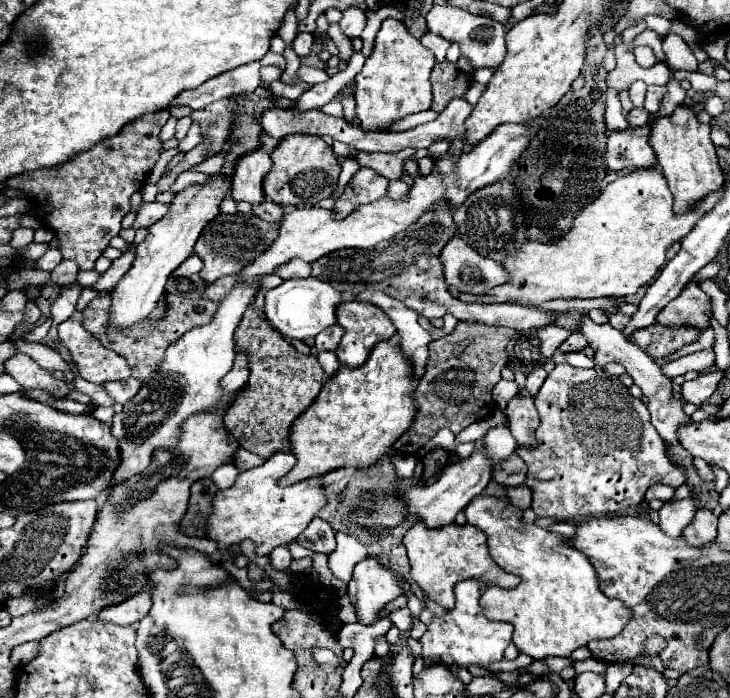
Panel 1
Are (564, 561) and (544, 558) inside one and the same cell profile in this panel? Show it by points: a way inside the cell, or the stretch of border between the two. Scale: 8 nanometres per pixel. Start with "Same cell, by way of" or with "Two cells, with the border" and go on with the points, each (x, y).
Same cell, by way of (554, 562)

